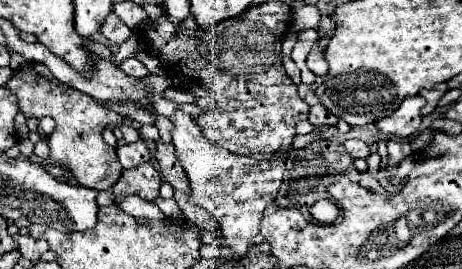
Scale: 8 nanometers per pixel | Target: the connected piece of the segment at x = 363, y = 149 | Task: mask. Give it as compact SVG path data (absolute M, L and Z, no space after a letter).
M351 139L351 141L345 141L345 149L351 157L357 157L357 159L367 159L371 155L369 151L369 145L359 141L359 139Z

